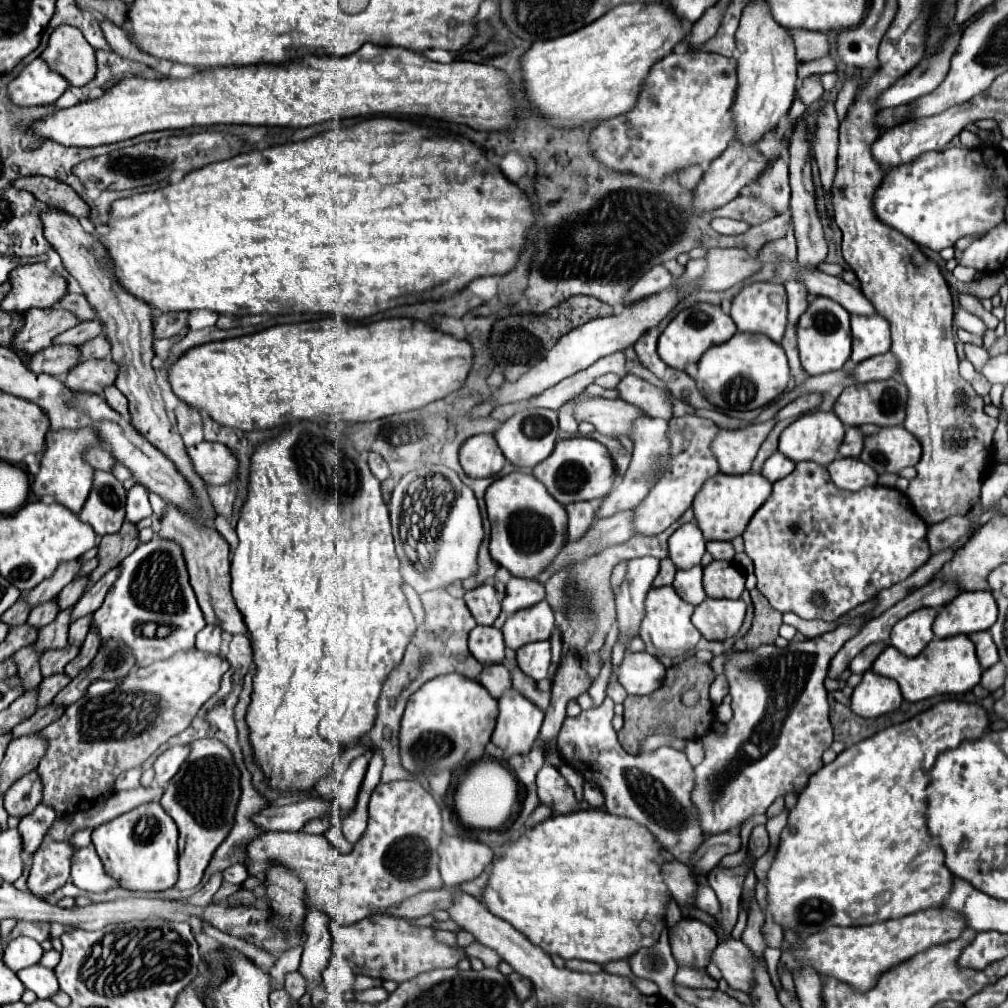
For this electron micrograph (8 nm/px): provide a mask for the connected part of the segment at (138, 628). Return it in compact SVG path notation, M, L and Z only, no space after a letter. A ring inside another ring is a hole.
M154 537L152 541L138 545L136 551L132 551L120 563L120 575L108 591L102 607L92 615L90 623L90 627L98 631L102 643L110 639L122 641L136 657L136 667L146 667L156 661L168 659L174 653L194 649L196 633L204 629L204 625L206 621L202 609L198 607L196 595L188 583L188 571L180 547L174 541L160 537ZM148 621L154 621L158 625L168 625L172 621L174 625L170 627L174 631L164 639L148 639L142 635L142 625Z

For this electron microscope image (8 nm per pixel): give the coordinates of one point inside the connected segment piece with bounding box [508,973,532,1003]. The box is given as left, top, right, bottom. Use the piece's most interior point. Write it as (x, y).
(521, 987)

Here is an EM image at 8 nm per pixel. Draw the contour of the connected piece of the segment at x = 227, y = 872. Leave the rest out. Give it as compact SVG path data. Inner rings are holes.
M234 863L228 869L224 869L224 881L242 885L246 881L246 877L248 877L248 871L246 871L246 867L242 863Z

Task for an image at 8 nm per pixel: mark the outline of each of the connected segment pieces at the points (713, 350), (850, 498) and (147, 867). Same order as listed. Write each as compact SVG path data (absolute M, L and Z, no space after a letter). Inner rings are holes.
M736 333L730 341L710 347L698 361L698 391L722 411L748 411L764 407L784 393L788 381L790 369L784 349L764 335Z
M796 463L796 469L788 477L774 483L772 495L754 513L742 537L746 555L754 561L758 591L766 595L776 611L792 611L802 619L836 621L856 605L874 599L878 591L920 569L930 559L926 531L928 525L916 511L912 511L906 495L898 489L870 485L856 493L842 491L828 479L826 467L816 463ZM814 593L826 597L824 609L818 609L812 603Z
M144 803L92 831L92 843L106 869L120 887L130 891L166 891L178 879L178 829L160 803Z

